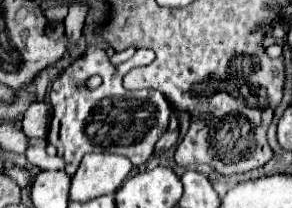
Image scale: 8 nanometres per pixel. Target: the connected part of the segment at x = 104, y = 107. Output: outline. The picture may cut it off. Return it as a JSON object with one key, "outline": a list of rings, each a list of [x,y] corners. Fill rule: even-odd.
{"outline":[[[88,47],[78,59],[74,59],[66,69],[58,73],[52,81],[50,105],[52,105],[52,129],[58,135],[58,153],[66,159],[66,173],[74,175],[82,157],[86,153],[118,153],[128,155],[128,159],[138,167],[144,165],[152,153],[160,135],[168,127],[172,109],[166,97],[156,89],[140,89],[128,93],[122,87],[122,77],[132,67],[150,65],[154,61],[154,51],[136,51],[120,67],[112,67],[104,49]],[[100,75],[104,83],[98,89],[86,89],[86,79]]]}

